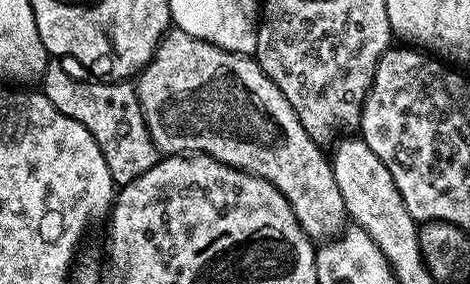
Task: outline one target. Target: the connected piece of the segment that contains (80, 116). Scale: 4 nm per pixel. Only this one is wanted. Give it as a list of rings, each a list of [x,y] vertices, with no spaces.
[[[49,60],[42,78],[42,92],[46,99],[50,99],[50,103],[54,103],[54,107],[58,107],[58,111],[62,111],[62,115],[70,115],[70,119],[82,123],[82,127],[94,135],[94,143],[98,143],[102,159],[106,159],[106,167],[110,167],[113,182],[123,187],[138,179],[138,175],[150,171],[150,167],[157,163],[158,150],[150,139],[135,84],[128,79],[79,81],[60,65],[63,64],[59,60]]]

